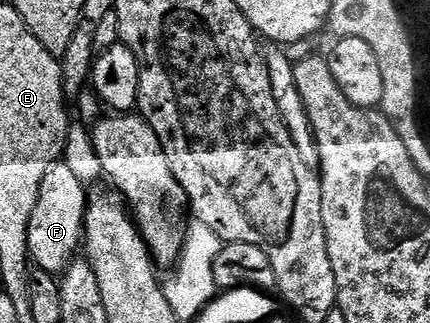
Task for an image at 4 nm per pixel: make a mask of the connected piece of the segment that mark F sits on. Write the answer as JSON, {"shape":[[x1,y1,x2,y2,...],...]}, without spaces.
{"shape":[[65,160,52,163,40,183,40,199,36,199,36,211,28,223,28,251,30,260,37,268,55,275,65,273,73,261,74,253,83,248,86,224,88,189,81,177,66,165]]}

